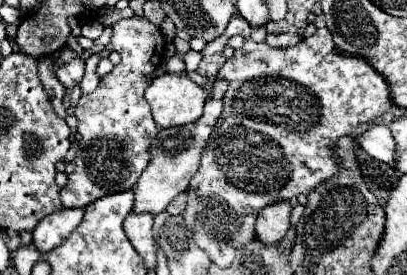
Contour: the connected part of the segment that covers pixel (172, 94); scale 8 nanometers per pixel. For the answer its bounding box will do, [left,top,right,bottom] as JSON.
[146,74,208,128]

